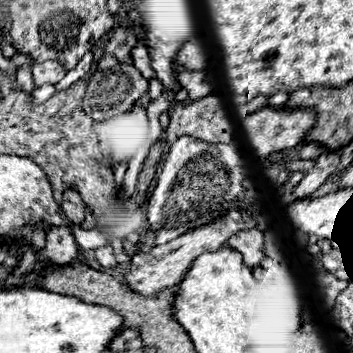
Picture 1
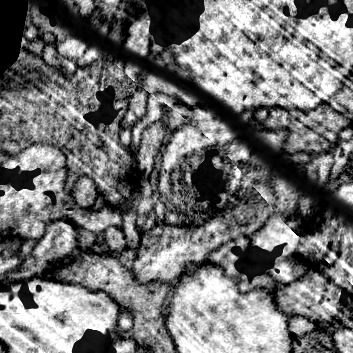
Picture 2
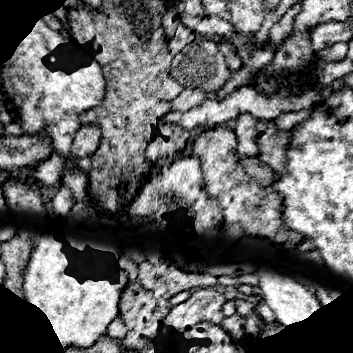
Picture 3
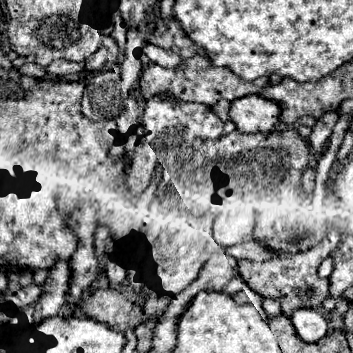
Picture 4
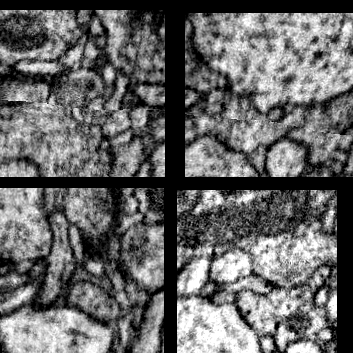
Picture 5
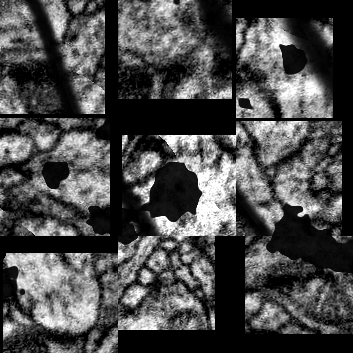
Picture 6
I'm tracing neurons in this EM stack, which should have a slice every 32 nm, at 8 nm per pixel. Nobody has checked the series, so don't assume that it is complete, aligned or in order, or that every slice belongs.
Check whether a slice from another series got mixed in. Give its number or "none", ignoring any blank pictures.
6

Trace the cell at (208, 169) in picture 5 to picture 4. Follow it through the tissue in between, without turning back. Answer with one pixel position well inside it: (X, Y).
(170, 132)

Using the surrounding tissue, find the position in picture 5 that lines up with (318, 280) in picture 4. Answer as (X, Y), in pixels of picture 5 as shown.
(313, 311)

